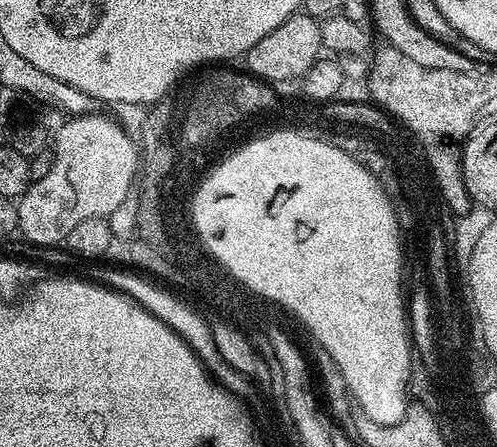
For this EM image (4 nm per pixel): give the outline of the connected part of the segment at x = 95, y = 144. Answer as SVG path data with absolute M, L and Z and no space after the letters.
M104 113L83 114L73 116L61 124L55 136L54 163L50 172L43 179L31 182L30 187L17 202L18 227L23 237L30 243L40 247L63 244L65 239L81 221L86 219L107 218L131 194L131 187L140 169L140 160L131 151L130 143L123 138L120 123L112 120Z

